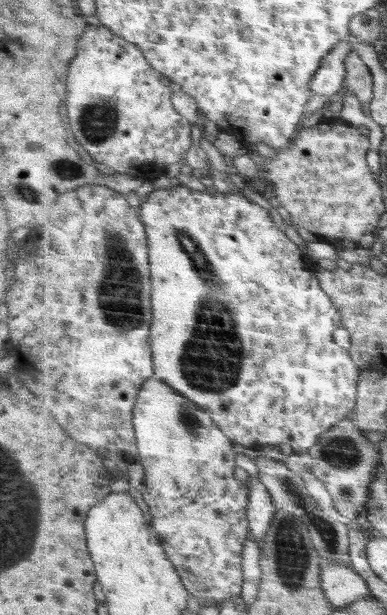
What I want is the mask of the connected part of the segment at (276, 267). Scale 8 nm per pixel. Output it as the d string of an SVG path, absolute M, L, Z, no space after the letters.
M183 184L178 187L172 187L168 189L156 190L147 200L143 200L139 208L140 216L146 224L147 233L149 234L150 242L150 264L152 267L152 304L154 309L154 319L152 322L152 342L154 344L154 359L155 359L155 370L156 377L165 381L167 384L176 388L183 396L187 396L188 399L194 400L201 408L206 408L207 412L211 413L211 416L215 419L215 422L236 442L244 447L250 448L263 448L269 446L269 444L290 444L296 453L306 453L309 452L310 448L313 448L319 439L329 431L330 428L336 427L342 420L345 420L349 416L350 412L355 410L358 403L358 388L361 383L361 368L355 362L354 358L351 358L352 354L349 354L349 350L345 350L335 342L335 330L341 328L341 314L339 313L339 308L333 304L331 296L321 288L319 283L319 278L317 278L317 266L316 264L307 256L306 253L302 251L301 248L293 241L291 238L283 232L275 222L273 222L273 216L269 213L267 208L259 206L255 202L252 202L240 192L225 194L216 192L210 194L206 190L198 191L192 189L189 185Z

